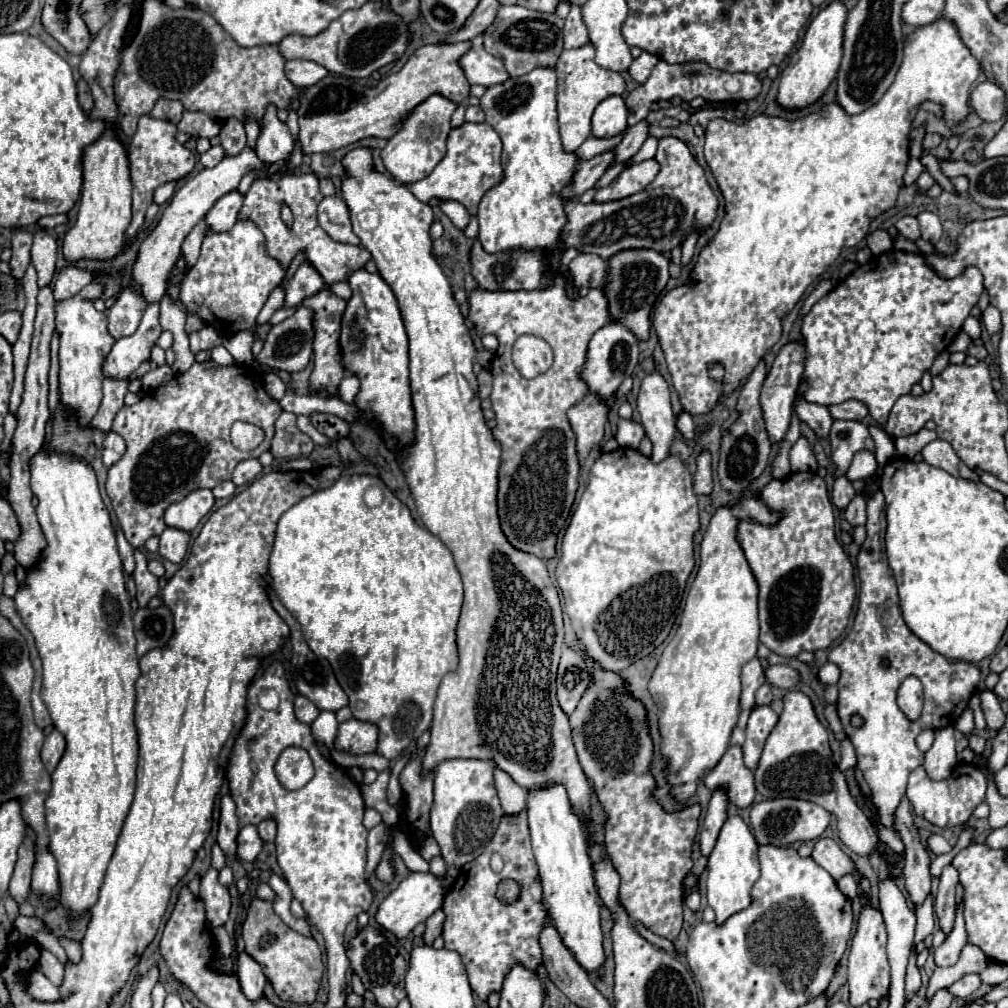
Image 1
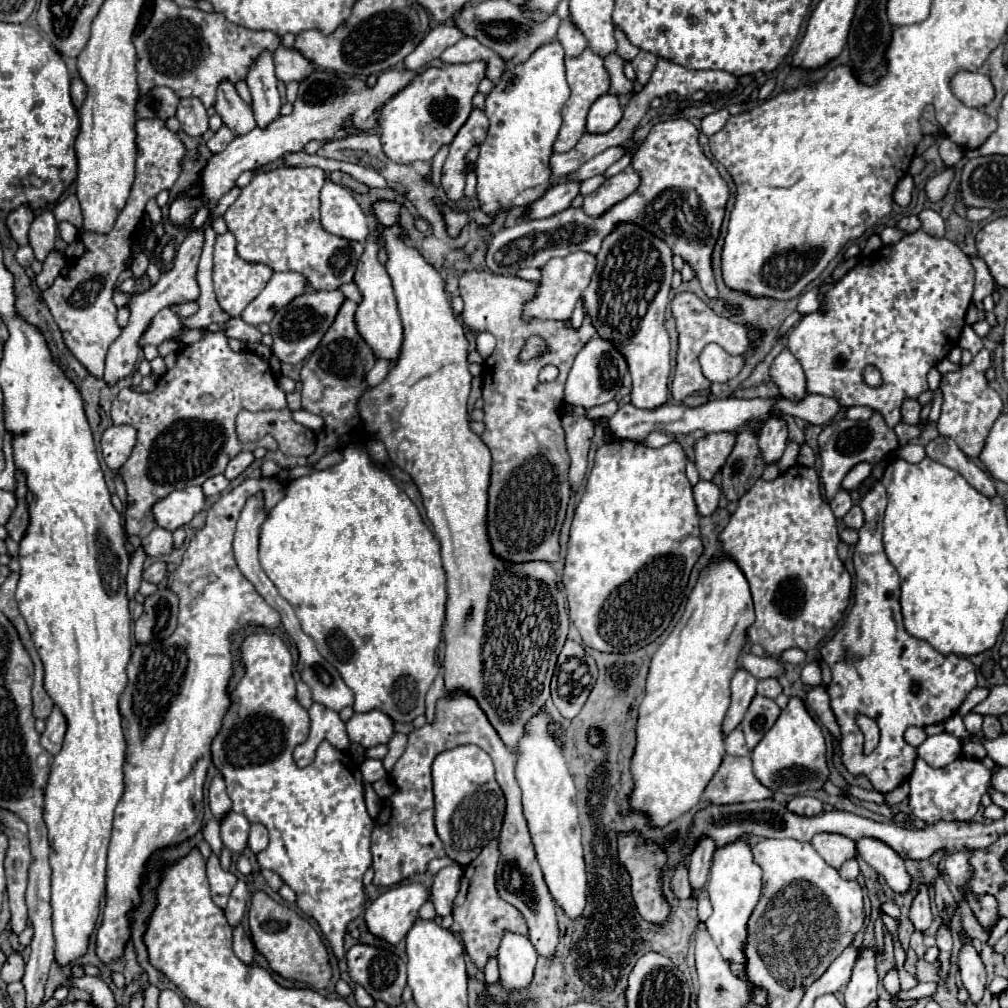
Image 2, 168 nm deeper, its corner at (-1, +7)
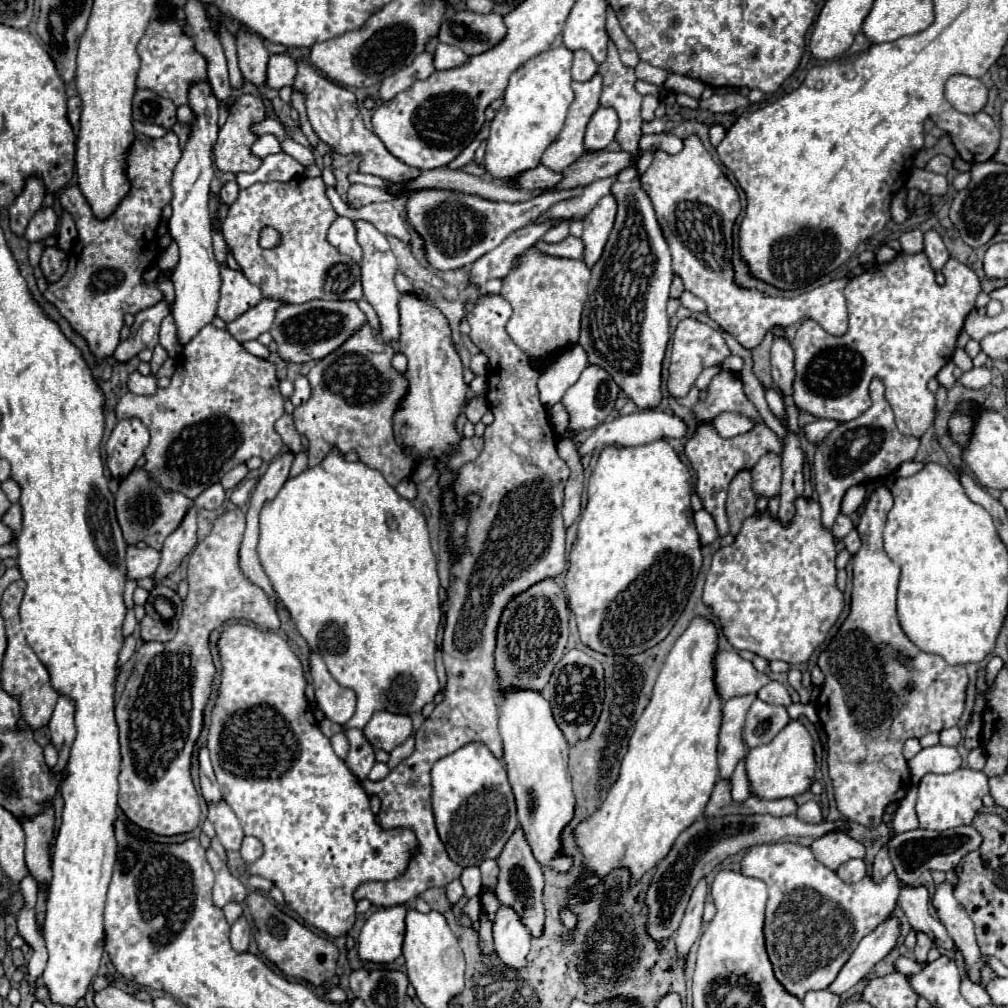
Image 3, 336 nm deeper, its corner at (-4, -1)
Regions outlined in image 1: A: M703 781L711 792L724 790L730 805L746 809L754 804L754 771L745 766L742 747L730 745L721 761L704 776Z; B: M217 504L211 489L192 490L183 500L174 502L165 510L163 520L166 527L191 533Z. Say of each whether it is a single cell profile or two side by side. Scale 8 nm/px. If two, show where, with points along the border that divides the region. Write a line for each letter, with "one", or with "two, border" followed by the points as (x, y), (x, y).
A: one
B: one

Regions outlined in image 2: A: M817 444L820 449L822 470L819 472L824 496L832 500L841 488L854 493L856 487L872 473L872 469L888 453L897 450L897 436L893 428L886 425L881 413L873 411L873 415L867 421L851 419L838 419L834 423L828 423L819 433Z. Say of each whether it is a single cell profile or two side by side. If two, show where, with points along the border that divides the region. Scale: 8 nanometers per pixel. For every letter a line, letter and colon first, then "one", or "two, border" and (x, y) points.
A: two, border (875, 465), (866, 461), (858, 462), (841, 480), (841, 487)

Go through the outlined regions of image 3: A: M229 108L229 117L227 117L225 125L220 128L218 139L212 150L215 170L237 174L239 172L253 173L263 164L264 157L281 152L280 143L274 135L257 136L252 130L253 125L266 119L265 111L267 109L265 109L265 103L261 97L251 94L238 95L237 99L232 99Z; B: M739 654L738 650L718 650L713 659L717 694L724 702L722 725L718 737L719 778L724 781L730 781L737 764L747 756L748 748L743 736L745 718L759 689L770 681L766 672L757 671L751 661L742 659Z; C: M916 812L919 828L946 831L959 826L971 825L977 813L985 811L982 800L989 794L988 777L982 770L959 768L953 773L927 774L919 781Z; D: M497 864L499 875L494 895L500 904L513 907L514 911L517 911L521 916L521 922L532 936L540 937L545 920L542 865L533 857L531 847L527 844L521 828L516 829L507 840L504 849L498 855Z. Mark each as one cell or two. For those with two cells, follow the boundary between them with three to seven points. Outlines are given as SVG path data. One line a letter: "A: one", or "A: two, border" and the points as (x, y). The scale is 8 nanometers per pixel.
A: two, border (259, 136), (251, 145), (251, 151), (261, 159)
B: two, border (755, 694), (733, 696), (724, 702)
C: one
D: one

